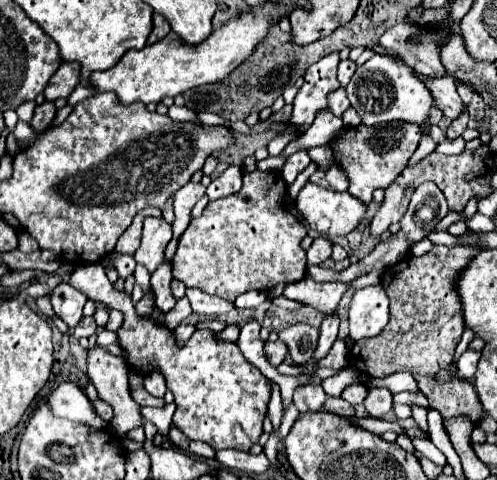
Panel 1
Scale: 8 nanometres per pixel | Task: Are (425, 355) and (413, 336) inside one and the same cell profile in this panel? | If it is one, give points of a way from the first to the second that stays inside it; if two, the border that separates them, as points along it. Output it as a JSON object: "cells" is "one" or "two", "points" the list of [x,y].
{"cells":"one","points":[[412,351]]}

